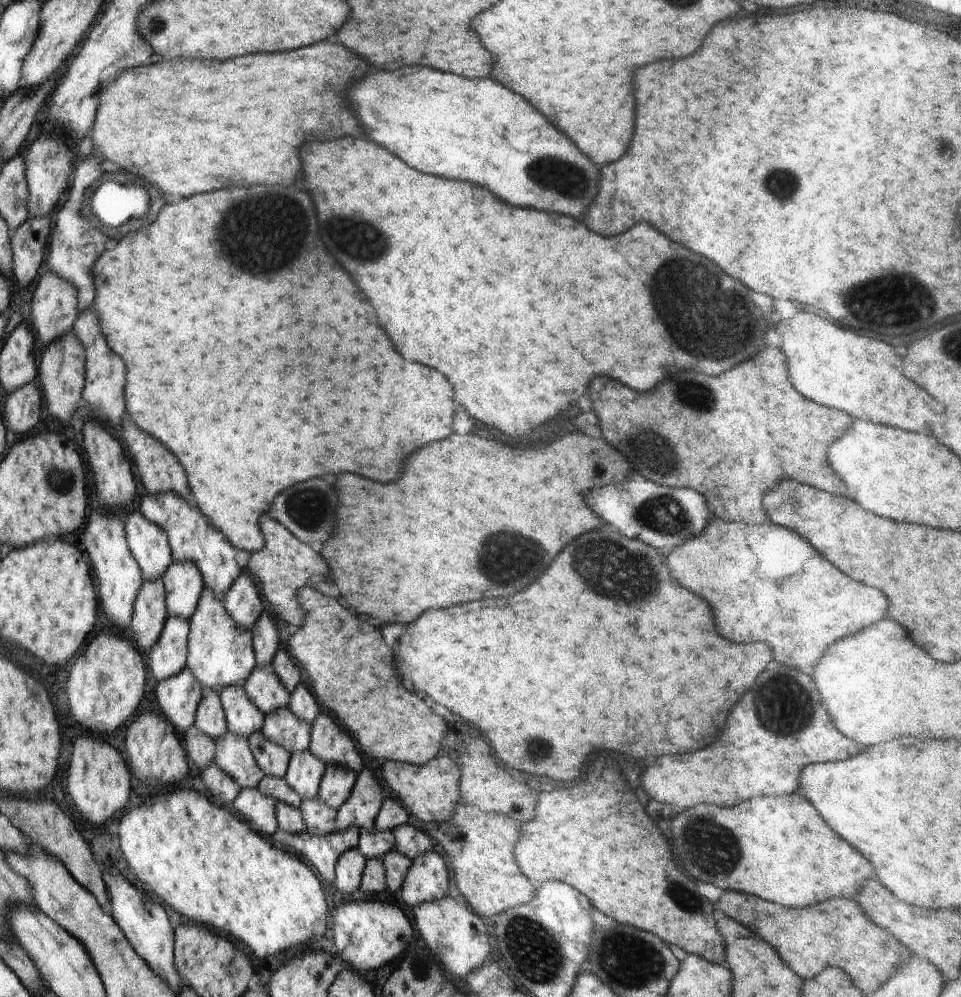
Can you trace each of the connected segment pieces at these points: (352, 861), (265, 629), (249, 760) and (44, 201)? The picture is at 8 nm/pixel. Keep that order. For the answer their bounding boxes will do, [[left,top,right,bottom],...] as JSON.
[[335,847,367,894],[250,609,283,665],[215,730,265,789],[25,135,72,217]]

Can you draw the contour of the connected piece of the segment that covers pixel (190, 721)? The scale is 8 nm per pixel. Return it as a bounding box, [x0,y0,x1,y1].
[157,667,203,732]

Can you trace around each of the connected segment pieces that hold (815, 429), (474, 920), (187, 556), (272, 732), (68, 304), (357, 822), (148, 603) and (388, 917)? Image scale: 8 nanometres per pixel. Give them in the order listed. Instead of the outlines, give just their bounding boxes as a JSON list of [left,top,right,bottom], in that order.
[[590,346,852,524],[413,894,490,980],[139,493,240,601],[261,706,311,754],[31,271,79,346],[336,768,383,831],[129,577,169,653],[332,900,412,970]]

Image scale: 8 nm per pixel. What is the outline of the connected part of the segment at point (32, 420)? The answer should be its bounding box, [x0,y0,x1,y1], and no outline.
[1,383,43,436]

